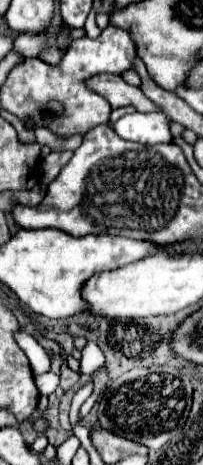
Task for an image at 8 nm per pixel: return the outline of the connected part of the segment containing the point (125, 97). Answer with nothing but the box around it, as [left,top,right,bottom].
[88,73,162,113]

